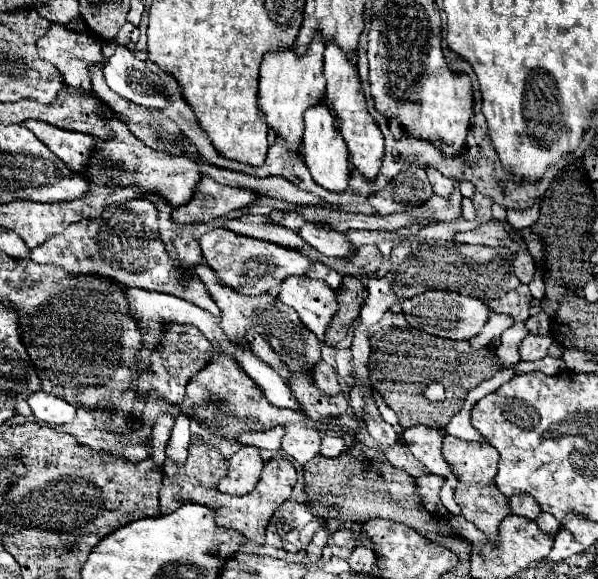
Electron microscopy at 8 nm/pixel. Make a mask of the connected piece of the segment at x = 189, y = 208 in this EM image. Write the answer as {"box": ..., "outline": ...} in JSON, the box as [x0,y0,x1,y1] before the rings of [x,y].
{"box":[172,176,262,222],"outline":[[[204,176],[204,180],[200,180],[194,198],[188,204],[178,206],[172,218],[176,222],[210,222],[212,218],[224,216],[234,208],[244,208],[258,198],[262,196],[252,190],[218,184]]]}

